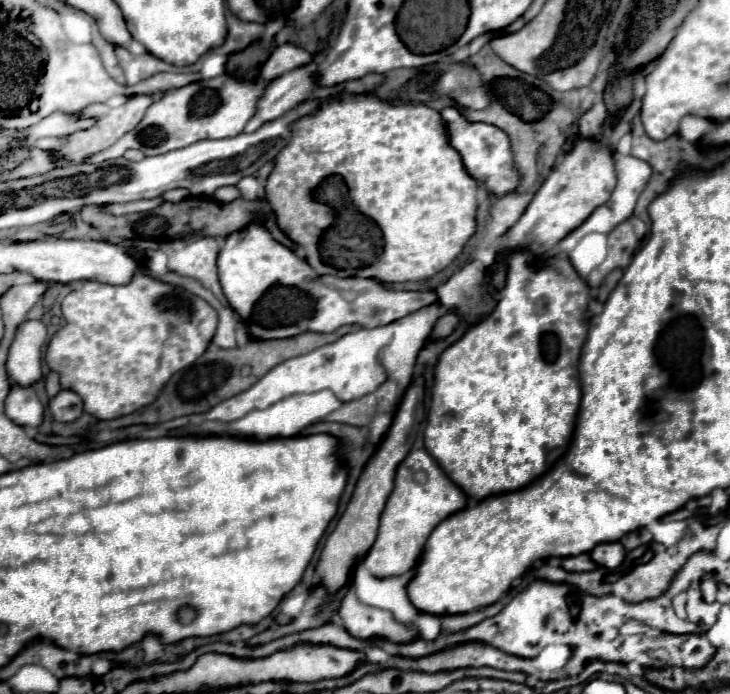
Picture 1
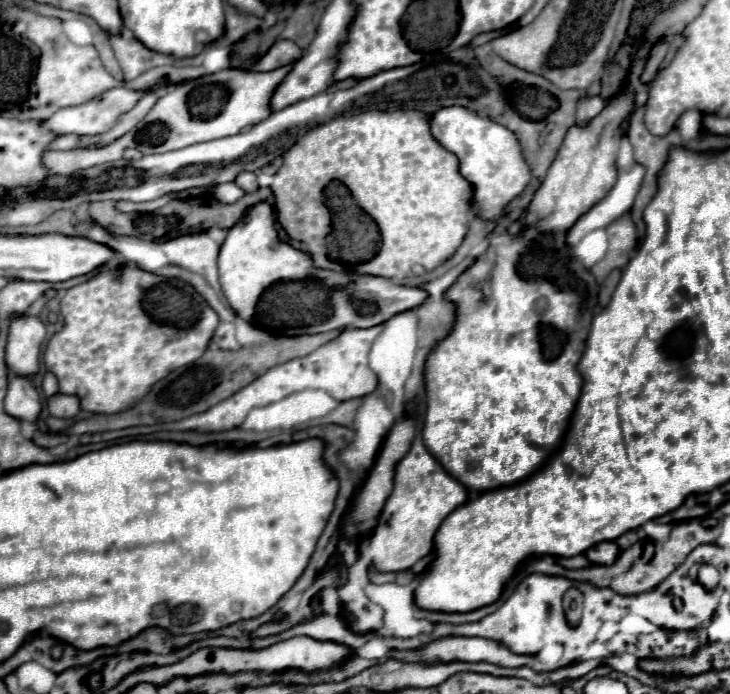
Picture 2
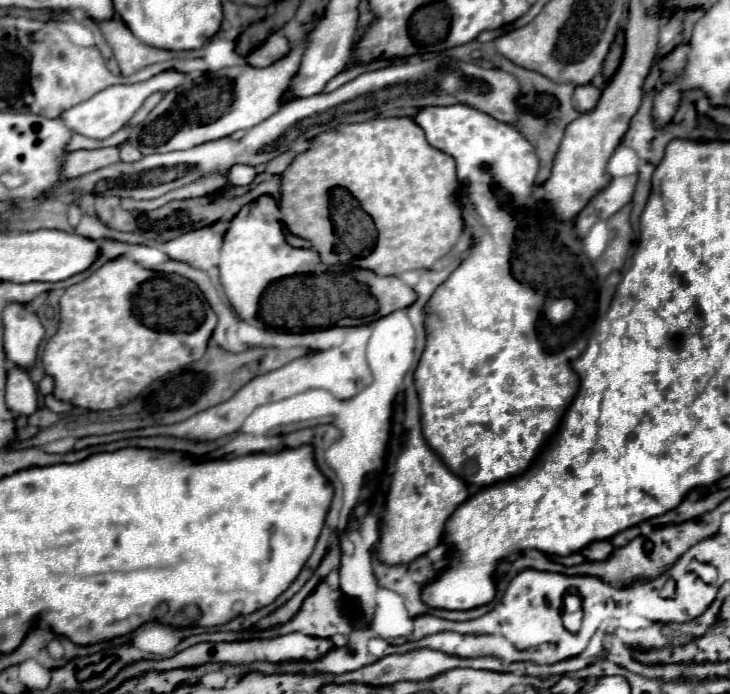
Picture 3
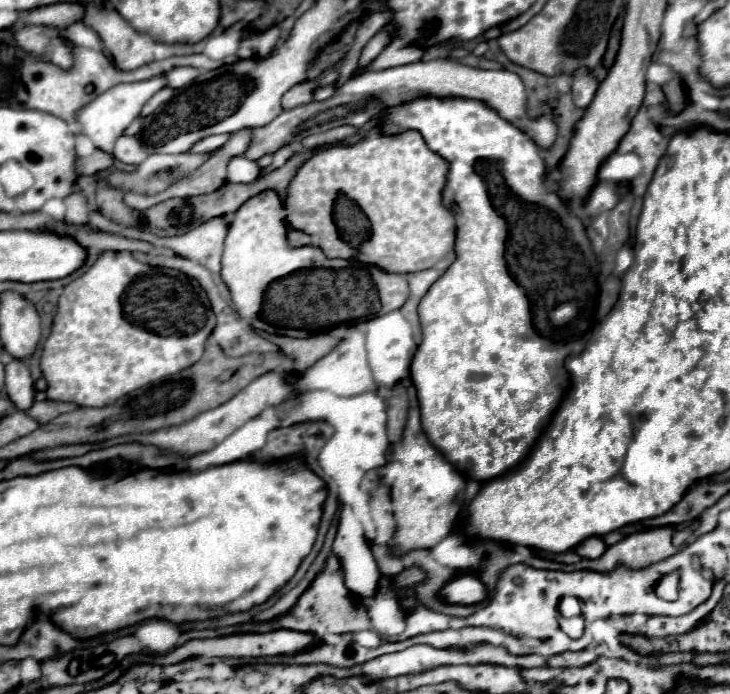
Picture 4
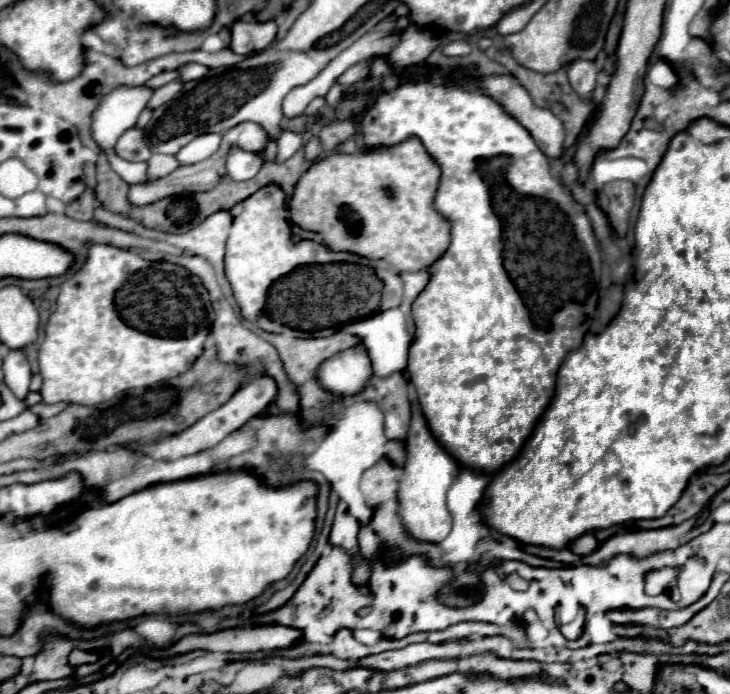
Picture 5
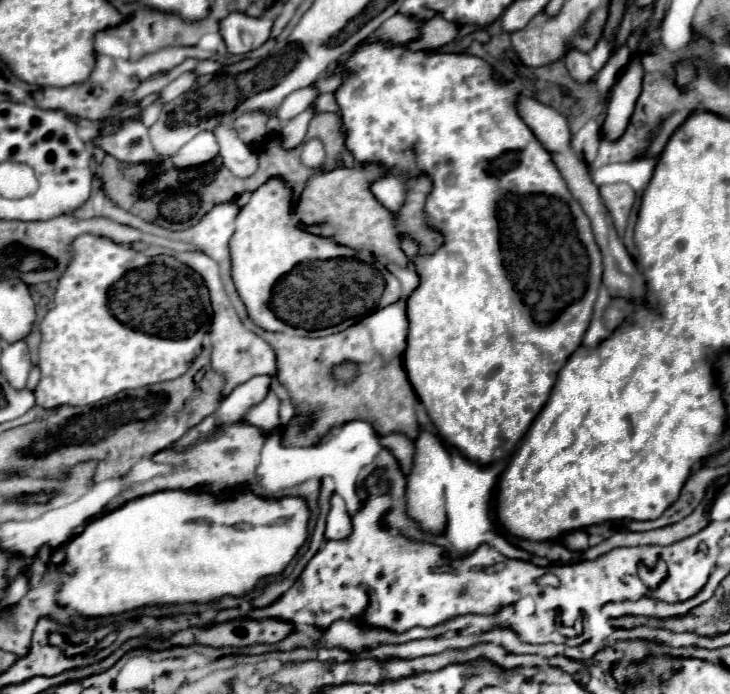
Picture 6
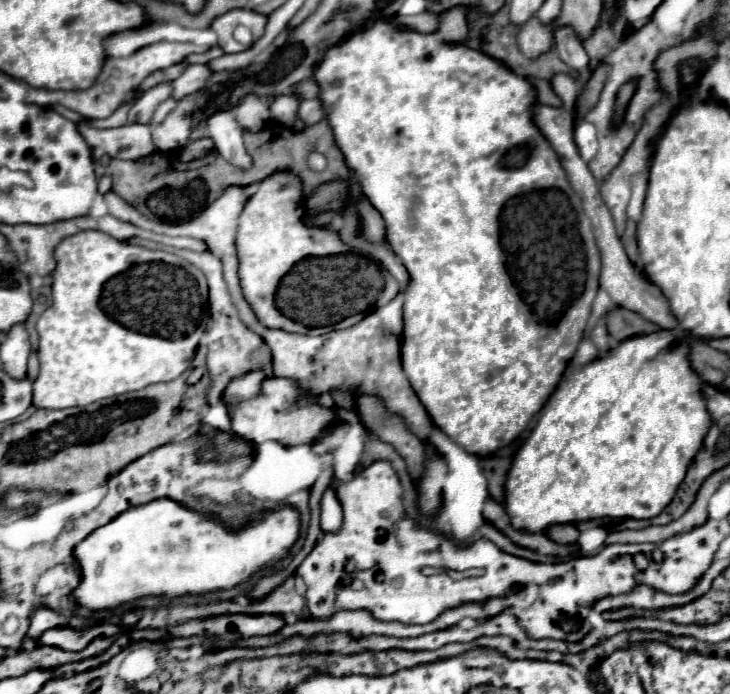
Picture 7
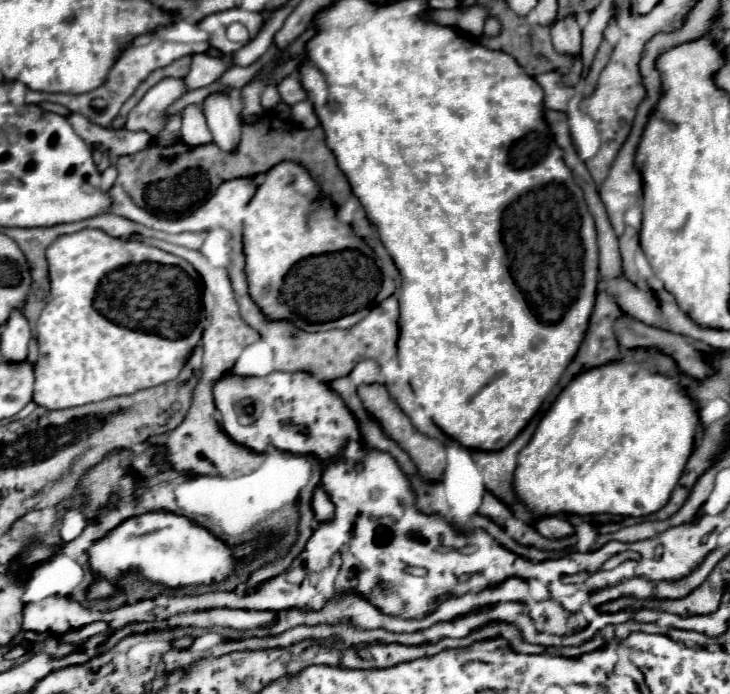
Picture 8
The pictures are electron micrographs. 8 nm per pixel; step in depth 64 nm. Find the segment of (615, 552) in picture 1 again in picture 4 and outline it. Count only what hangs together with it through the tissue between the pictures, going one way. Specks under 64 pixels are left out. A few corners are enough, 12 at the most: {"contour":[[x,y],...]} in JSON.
{"contour":[[602,538],[584,540],[574,552],[600,558],[608,546]]}

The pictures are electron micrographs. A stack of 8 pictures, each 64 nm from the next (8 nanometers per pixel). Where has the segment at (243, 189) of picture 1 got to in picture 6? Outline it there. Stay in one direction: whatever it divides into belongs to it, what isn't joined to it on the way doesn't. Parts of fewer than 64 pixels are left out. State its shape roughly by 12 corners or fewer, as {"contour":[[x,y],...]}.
{"contour":[[218,126],[224,166],[238,178],[252,176],[258,154],[232,126]]}

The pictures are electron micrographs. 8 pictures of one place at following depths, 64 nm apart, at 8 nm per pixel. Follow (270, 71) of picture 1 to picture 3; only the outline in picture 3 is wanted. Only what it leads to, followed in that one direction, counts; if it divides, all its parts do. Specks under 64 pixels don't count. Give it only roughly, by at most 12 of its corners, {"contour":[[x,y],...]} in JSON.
{"contour":[[272,34],[246,62],[266,68],[290,52],[290,42]]}

